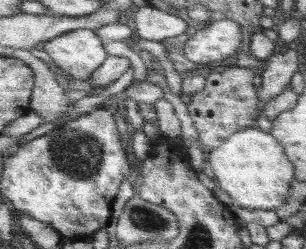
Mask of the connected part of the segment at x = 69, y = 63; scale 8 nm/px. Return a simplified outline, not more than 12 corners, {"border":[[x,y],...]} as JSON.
{"border":[[90,29],[41,48],[57,67],[88,81],[109,56]]}

